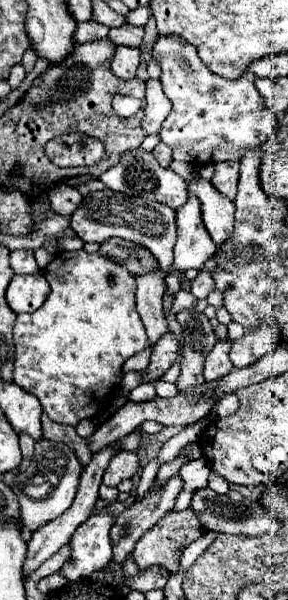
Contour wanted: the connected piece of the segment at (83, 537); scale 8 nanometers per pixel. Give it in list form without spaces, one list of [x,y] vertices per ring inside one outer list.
[[[94,514],[94,516],[90,516],[90,520],[82,522],[76,528],[74,536],[70,538],[70,558],[58,570],[68,582],[88,580],[94,570],[104,568],[112,560],[112,544],[110,544],[110,526],[112,526],[112,522],[114,520],[108,514]]]

